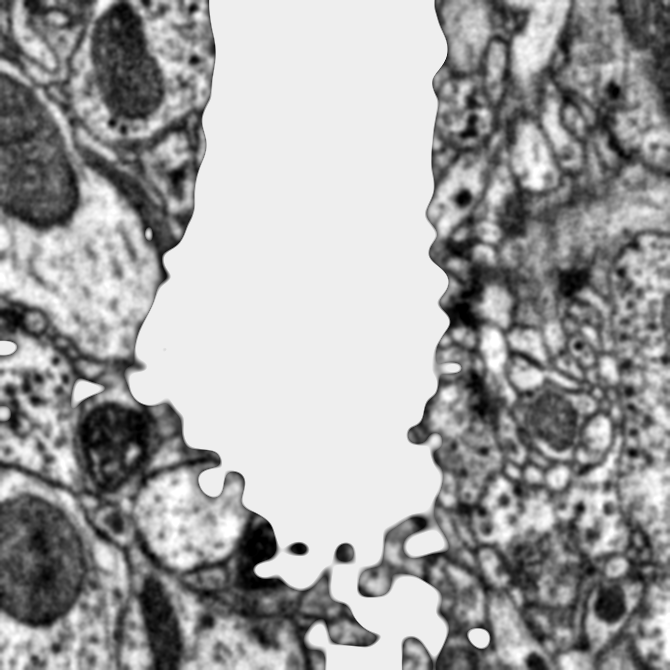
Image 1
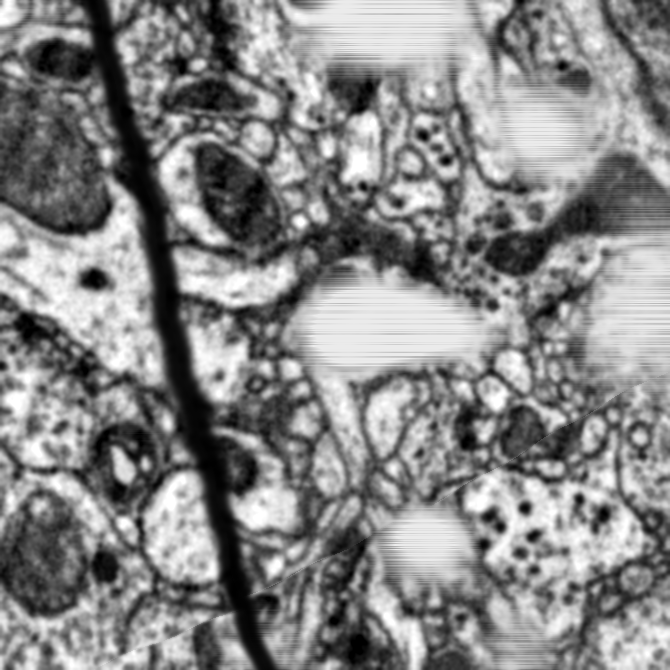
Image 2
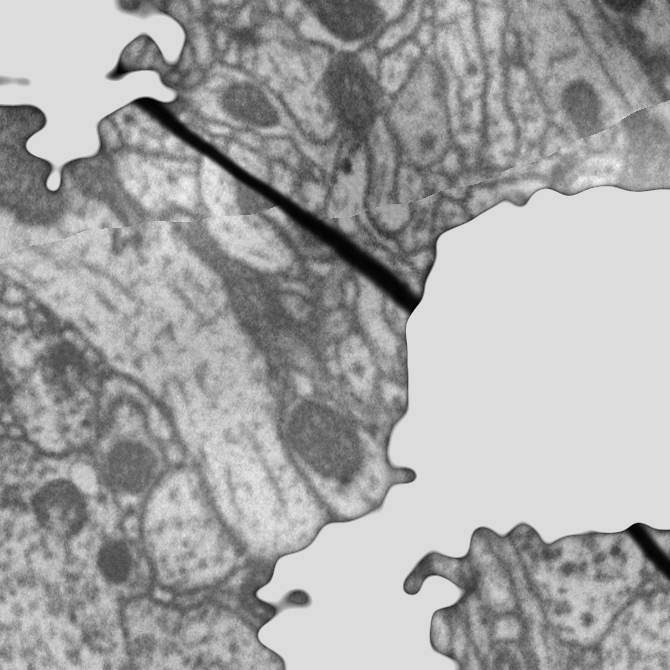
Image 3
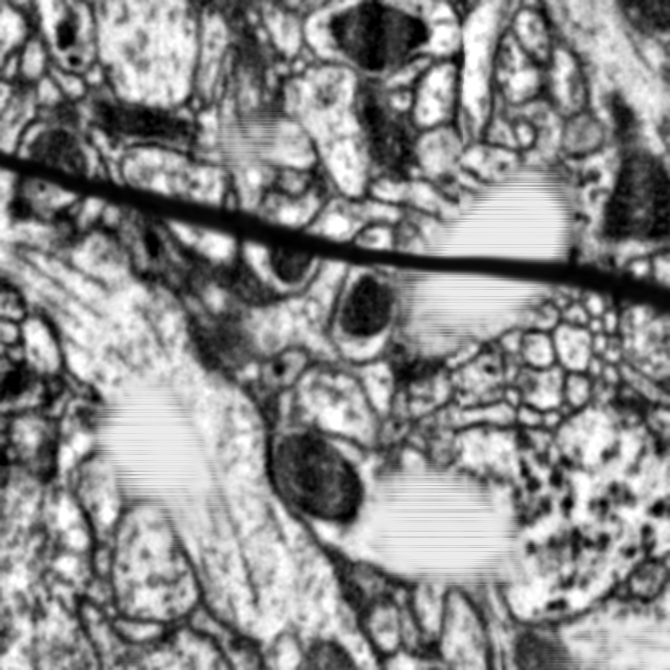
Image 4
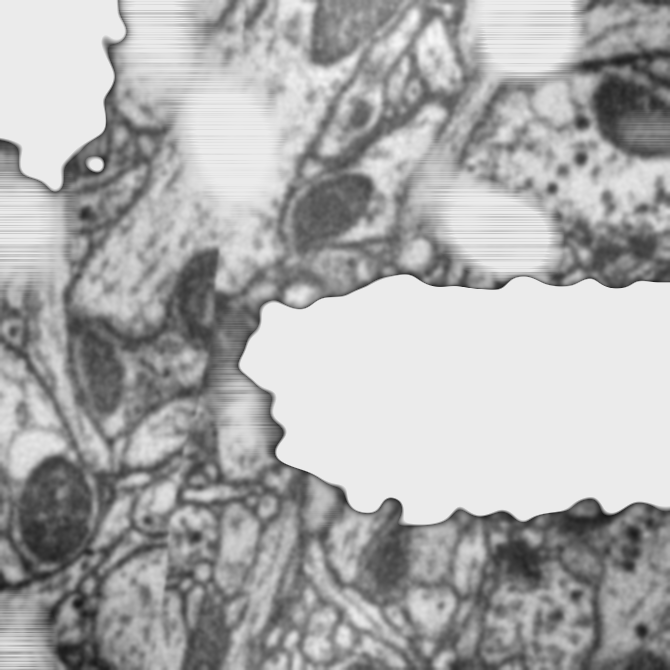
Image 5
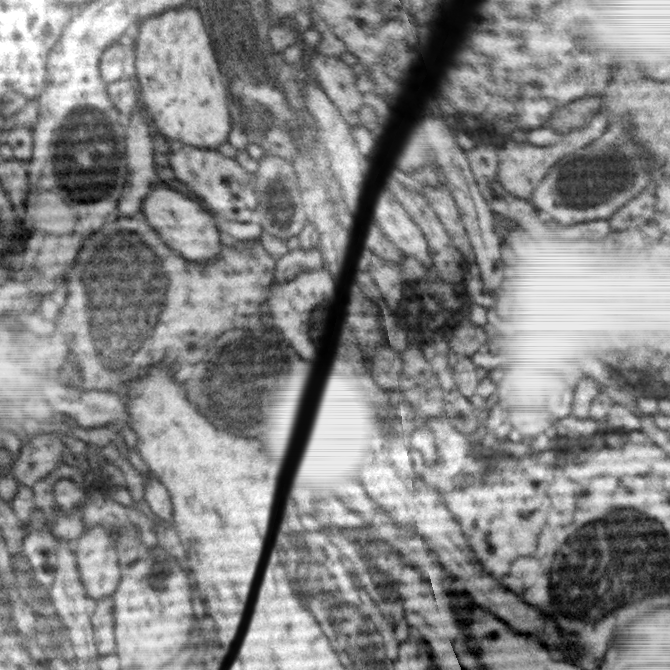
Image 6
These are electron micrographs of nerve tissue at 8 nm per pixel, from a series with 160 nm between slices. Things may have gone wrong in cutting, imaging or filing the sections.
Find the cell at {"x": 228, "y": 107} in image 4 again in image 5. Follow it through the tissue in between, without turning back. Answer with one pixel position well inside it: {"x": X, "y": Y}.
{"x": 240, "y": 530}

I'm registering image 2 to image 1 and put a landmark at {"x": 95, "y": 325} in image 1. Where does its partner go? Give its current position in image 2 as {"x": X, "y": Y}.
{"x": 118, "y": 322}

